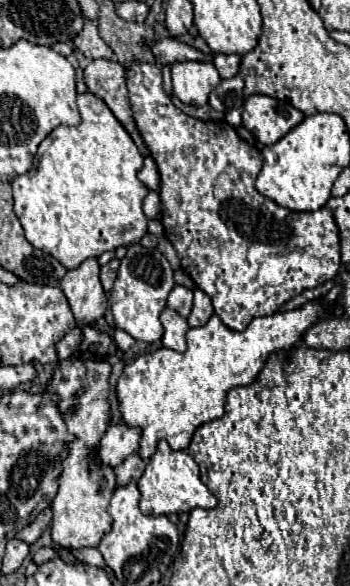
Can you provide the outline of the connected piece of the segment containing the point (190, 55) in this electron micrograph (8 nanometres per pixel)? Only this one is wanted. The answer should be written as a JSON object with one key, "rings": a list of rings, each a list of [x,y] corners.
{"rings":[[[173,37],[157,41],[151,47],[151,51],[155,53],[157,63],[161,63],[161,65],[173,65],[179,61],[207,61],[207,57],[199,49],[189,47],[189,45],[177,41]]]}

